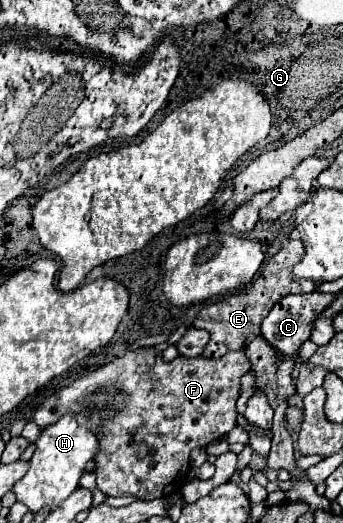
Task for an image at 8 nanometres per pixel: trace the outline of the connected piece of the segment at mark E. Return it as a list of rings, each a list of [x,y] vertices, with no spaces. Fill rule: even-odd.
[[[291,241],[285,243],[275,257],[263,267],[263,271],[251,281],[249,287],[245,287],[243,291],[215,301],[215,303],[207,303],[195,317],[193,327],[197,329],[205,329],[209,331],[209,343],[205,345],[201,357],[211,357],[211,359],[219,359],[223,357],[227,351],[239,351],[245,349],[257,335],[259,335],[259,327],[261,327],[261,319],[265,319],[265,315],[271,311],[273,303],[277,303],[277,299],[281,299],[281,295],[289,295],[289,293],[311,293],[313,289],[319,287],[317,281],[309,281],[309,279],[293,279],[293,265],[299,263],[299,259],[305,255],[303,243],[301,241]]]

